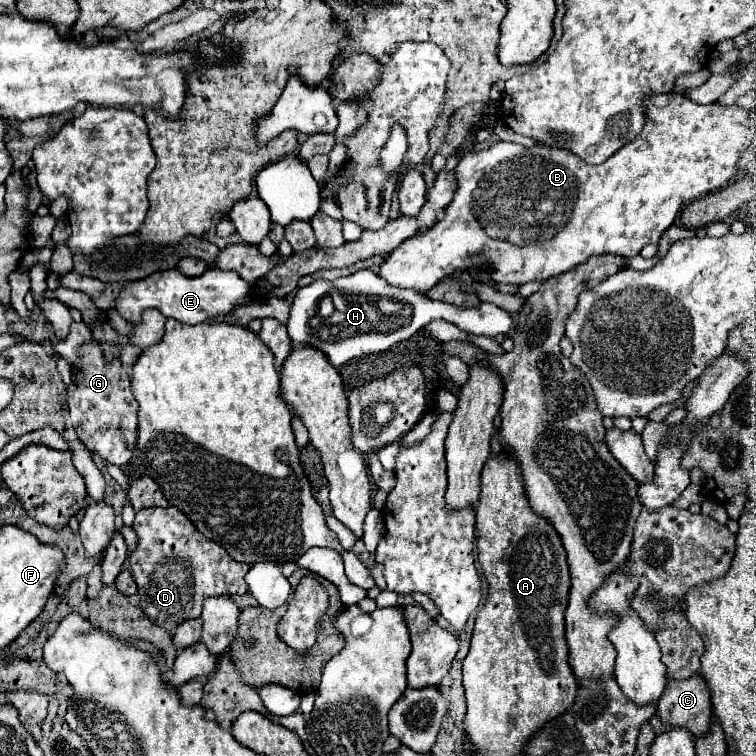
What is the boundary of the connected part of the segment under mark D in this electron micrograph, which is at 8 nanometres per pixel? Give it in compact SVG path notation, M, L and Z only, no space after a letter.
M143 508L137 512L133 528L139 536L139 546L129 560L139 588L141 608L153 624L159 624L167 632L173 632L185 620L199 618L201 604L209 596L249 592L243 578L251 564L233 560L223 546L205 538L179 508Z

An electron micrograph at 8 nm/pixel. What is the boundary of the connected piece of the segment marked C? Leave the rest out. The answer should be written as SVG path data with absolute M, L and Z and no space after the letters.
M701 674L685 680L671 680L657 706L659 716L671 728L687 728L693 736L705 736L713 720L711 690Z

